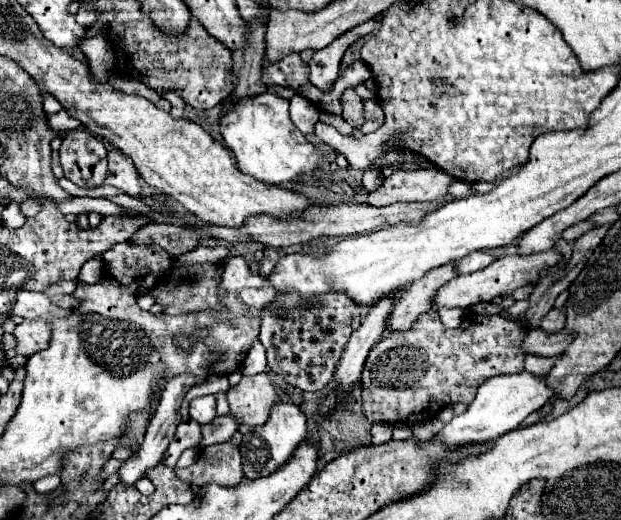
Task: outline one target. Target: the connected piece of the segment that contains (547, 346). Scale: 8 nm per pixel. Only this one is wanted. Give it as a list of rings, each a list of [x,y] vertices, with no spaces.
[[[535,328],[531,332],[527,332],[521,350],[525,354],[535,354],[541,358],[551,358],[557,356],[559,352],[563,352],[563,348],[567,348],[567,344],[571,342],[571,336],[567,336],[565,332],[555,332],[555,334],[547,334],[541,328]]]

